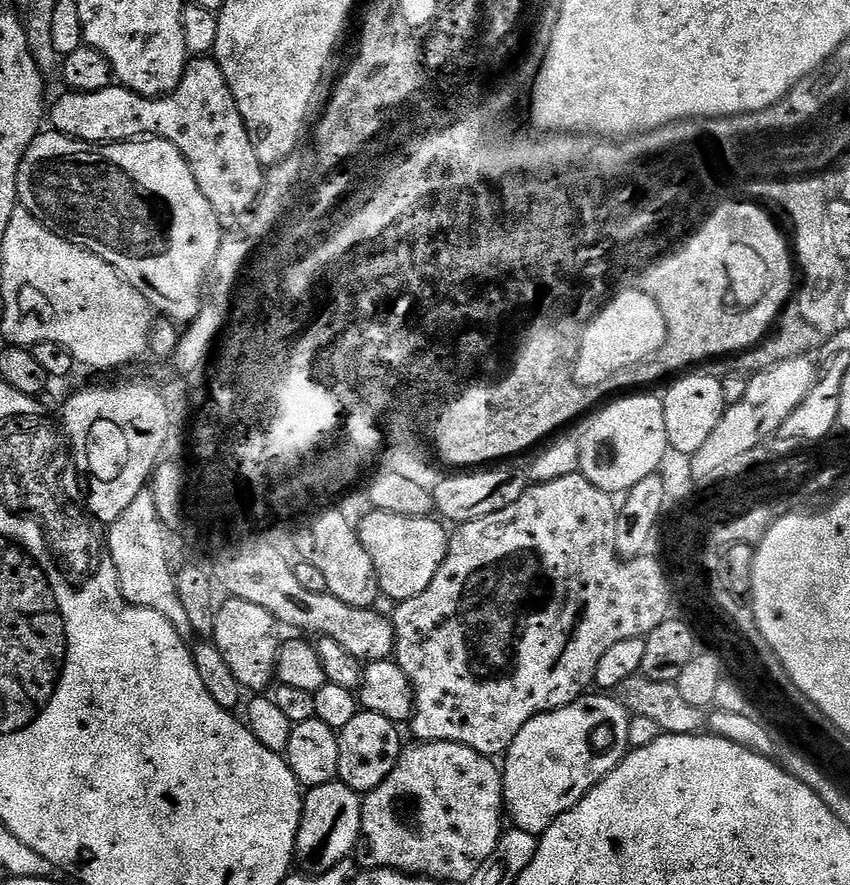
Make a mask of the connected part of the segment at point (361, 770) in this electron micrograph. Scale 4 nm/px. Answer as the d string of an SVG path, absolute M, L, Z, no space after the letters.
M357 711L353 721L339 731L339 760L337 779L354 792L364 796L378 787L397 764L402 751L399 728L395 721L380 714Z

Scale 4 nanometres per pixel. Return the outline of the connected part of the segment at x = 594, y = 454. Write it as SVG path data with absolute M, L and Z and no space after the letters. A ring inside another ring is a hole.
M632 394L621 395L616 398L621 400L613 399L608 402L613 404L605 403L597 407L583 421L585 424L581 426L580 433L575 433L574 436L578 442L580 475L603 492L629 492L638 482L642 482L642 478L657 475L661 471L660 463L663 462L664 455L669 455L670 452L663 399L659 395L628 395Z

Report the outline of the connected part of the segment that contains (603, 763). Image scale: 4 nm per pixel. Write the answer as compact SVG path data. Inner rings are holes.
M585 694L553 712L541 712L512 739L502 760L504 806L507 819L523 832L539 837L563 812L568 812L592 787L620 765L628 747L630 714L620 701L608 694Z

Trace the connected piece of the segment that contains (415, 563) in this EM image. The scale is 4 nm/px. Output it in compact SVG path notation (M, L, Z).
M368 510L360 524L358 520L360 541L366 554L370 554L370 562L374 562L380 591L389 601L399 602L414 598L422 594L422 590L426 590L430 582L434 582L434 574L438 574L438 566L442 566L448 553L450 532L443 528L445 525L439 519L432 519L431 515L403 516Z

